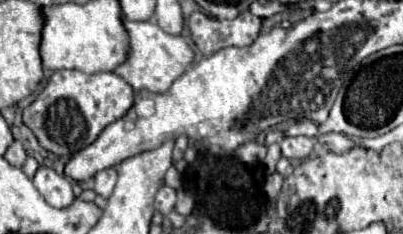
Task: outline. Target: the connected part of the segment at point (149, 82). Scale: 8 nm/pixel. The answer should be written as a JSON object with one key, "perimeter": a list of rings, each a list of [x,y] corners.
{"perimeter":[[[123,19],[123,25],[131,39],[131,49],[127,55],[127,61],[121,63],[115,73],[123,77],[135,91],[147,89],[151,93],[165,93],[165,89],[171,87],[171,83],[187,71],[187,67],[193,61],[193,51],[185,43],[181,35],[169,35],[165,33],[157,23],[151,21],[127,21]]]}

